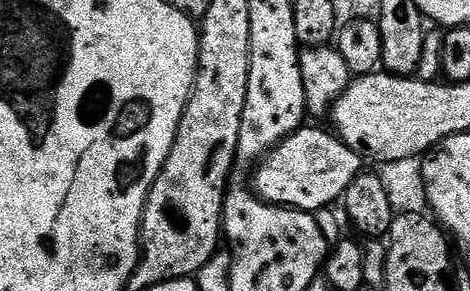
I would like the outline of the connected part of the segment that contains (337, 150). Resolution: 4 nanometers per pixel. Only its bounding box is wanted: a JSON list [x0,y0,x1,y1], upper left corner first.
[254,127,362,215]

